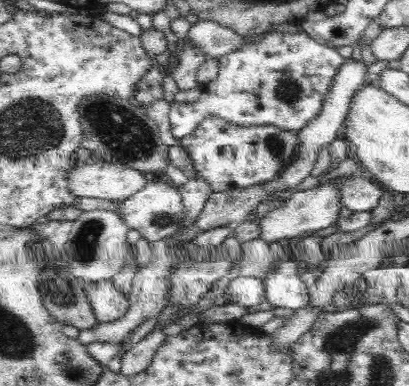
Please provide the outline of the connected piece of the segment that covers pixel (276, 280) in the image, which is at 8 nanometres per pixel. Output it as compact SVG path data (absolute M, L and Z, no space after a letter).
M277 271L265 274L263 289L265 300L277 308L299 310L309 306L309 289L299 274L285 275Z

